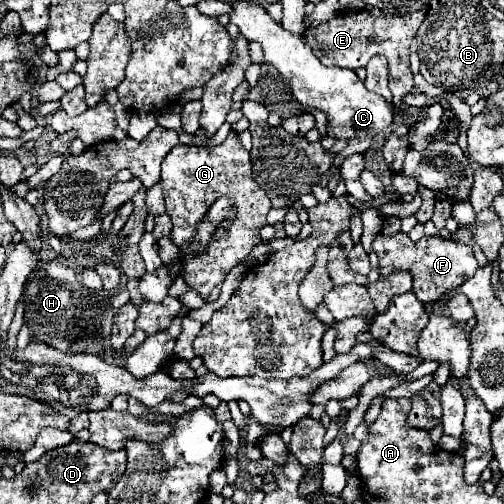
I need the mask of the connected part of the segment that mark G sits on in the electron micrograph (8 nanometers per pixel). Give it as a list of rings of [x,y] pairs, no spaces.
[[[231,132],[227,140],[219,146],[185,146],[179,144],[169,152],[161,172],[163,196],[167,202],[167,214],[173,220],[171,240],[179,248],[189,248],[193,232],[197,224],[203,220],[207,206],[213,204],[221,196],[229,196],[237,202],[237,220],[229,224],[229,228],[221,228],[217,236],[213,236],[213,244],[205,250],[203,256],[187,258],[183,280],[189,288],[197,290],[205,302],[215,302],[221,292],[221,284],[233,266],[241,264],[253,246],[257,246],[259,230],[267,224],[267,212],[271,210],[269,196],[261,190],[261,186],[253,178],[249,152],[241,146],[239,136]]]

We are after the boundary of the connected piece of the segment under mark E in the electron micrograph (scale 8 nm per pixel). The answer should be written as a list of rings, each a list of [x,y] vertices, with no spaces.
[[[367,10],[343,12],[325,24],[305,30],[305,40],[325,66],[359,68],[365,66],[371,56],[385,54],[385,58],[389,60],[389,90],[393,94],[393,104],[399,108],[403,98],[413,90],[413,72],[409,68],[409,46],[423,20],[425,20],[423,12],[403,16],[385,16],[385,14],[375,16]]]

